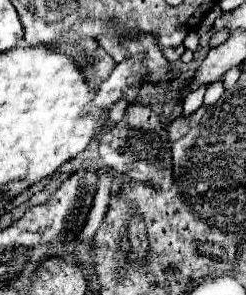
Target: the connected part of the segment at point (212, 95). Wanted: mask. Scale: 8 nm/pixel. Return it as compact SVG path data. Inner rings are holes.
M215 81L215 85L211 85L211 87L207 87L207 91L205 91L205 101L203 101L203 107L211 107L219 97L221 97L221 93L223 93L225 89L223 89L223 83L221 81Z

